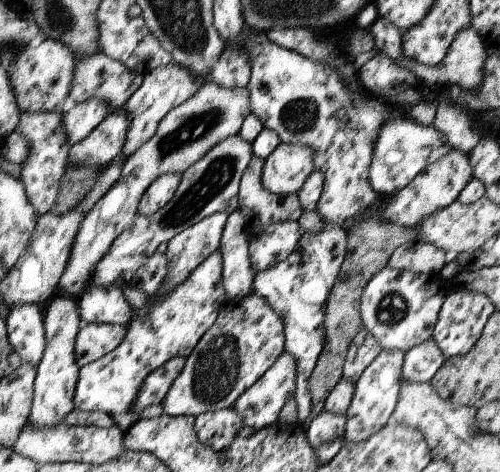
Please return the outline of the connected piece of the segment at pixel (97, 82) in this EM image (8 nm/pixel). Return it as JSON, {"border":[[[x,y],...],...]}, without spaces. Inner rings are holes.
{"border":[[[100,50],[88,59],[85,62],[76,62],[72,90],[68,98],[72,98],[76,103],[97,98],[106,101],[111,110],[123,108],[127,100],[141,87],[144,76],[127,69],[121,62],[106,56]]]}

